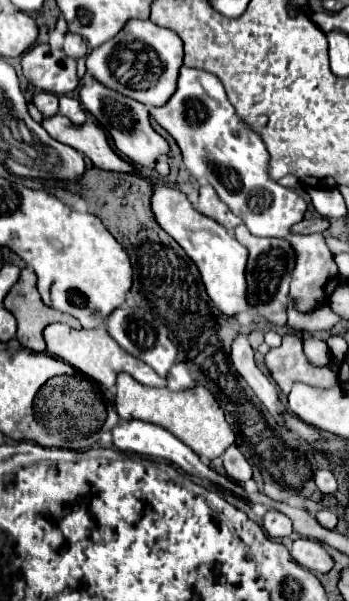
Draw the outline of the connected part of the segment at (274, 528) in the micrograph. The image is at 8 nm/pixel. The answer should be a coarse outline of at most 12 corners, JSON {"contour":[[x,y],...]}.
{"contour":[[267,511],[263,529],[269,537],[287,537],[293,531],[289,517]]}

